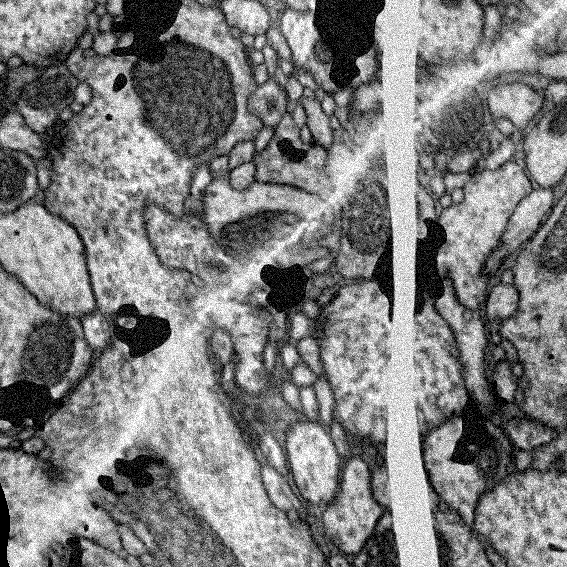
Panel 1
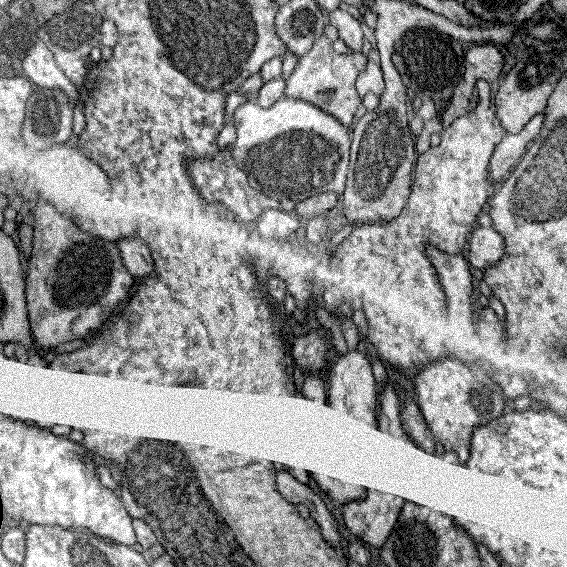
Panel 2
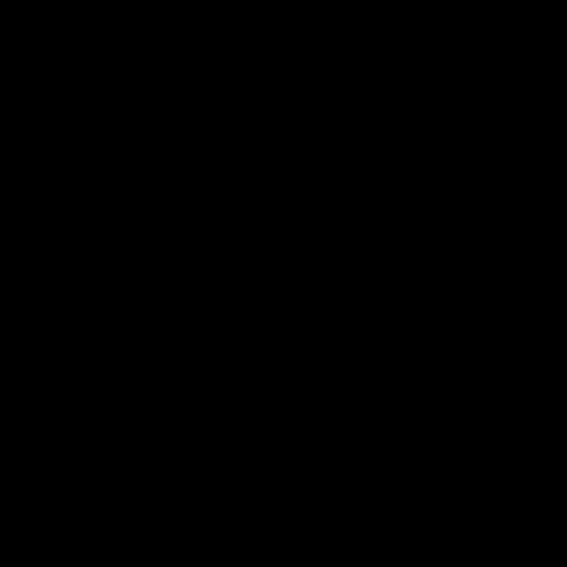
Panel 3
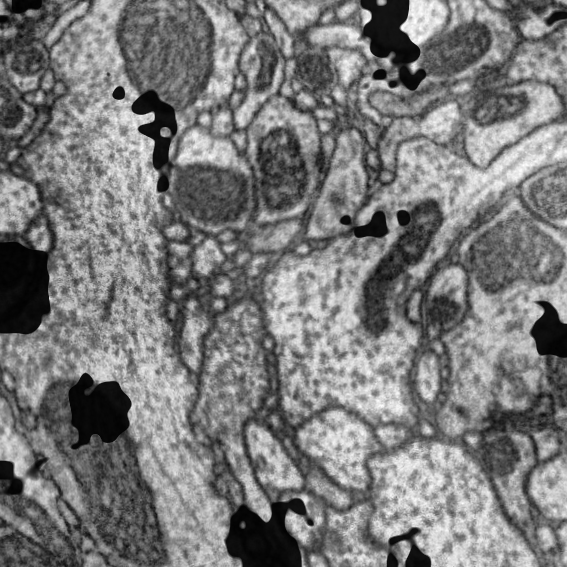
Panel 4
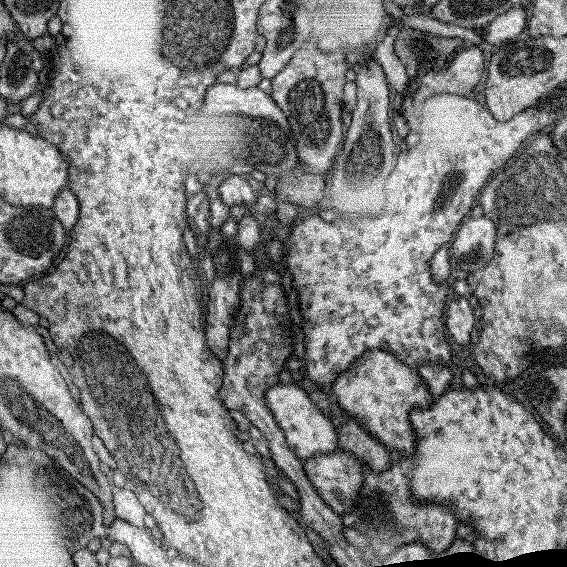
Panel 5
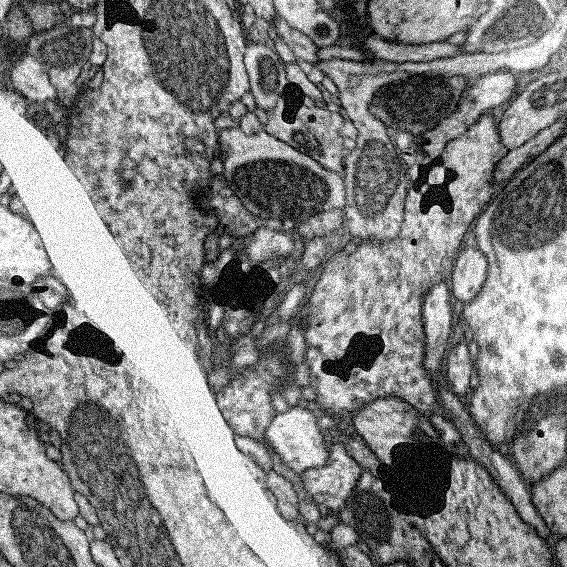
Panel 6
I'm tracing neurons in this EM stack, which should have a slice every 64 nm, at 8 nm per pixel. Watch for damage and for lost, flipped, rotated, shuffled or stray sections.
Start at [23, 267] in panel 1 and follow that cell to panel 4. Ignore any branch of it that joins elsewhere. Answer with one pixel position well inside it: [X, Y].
[0, 203]

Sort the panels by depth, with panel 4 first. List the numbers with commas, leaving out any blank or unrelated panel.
4, 5, 6, 2, 1

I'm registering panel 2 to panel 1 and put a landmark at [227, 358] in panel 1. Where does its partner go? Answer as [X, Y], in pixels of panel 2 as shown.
[281, 309]

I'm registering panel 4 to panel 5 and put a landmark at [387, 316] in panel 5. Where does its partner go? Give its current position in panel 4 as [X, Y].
[355, 371]

